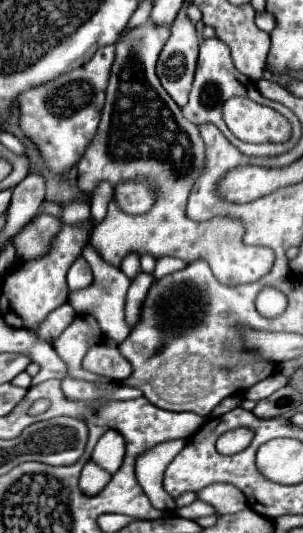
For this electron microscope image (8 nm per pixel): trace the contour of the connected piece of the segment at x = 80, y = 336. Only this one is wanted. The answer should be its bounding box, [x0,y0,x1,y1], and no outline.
[52,313,101,381]

